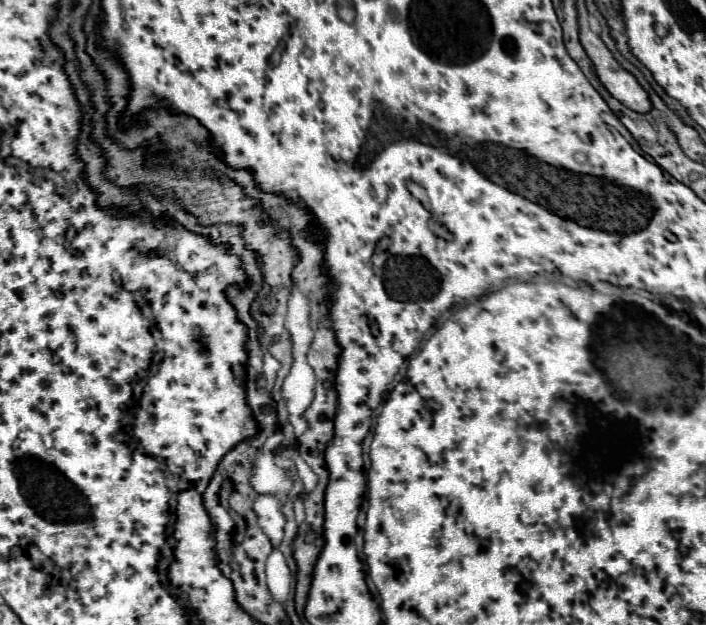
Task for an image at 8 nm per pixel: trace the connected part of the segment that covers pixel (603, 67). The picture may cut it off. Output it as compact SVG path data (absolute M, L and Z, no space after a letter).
M577 2L579 12L579 38L583 48L587 50L589 58L595 64L597 76L603 82L603 86L611 92L613 98L617 98L621 104L635 112L651 112L653 104L649 100L649 94L643 90L643 86L637 82L633 74L629 74L607 50L599 34L589 30L589 12L583 2Z

